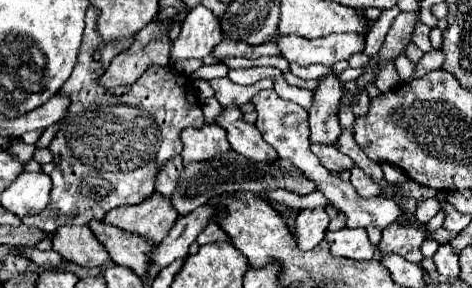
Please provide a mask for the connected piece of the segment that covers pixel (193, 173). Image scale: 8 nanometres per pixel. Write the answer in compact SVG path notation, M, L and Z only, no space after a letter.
M234 149L208 159L208 161L194 161L186 163L184 171L178 179L178 185L170 197L172 207L178 211L178 215L188 215L196 207L206 205L216 195L230 195L236 191L252 191L252 193L264 193L268 189L286 189L296 195L310 195L316 191L316 183L310 181L304 173L300 173L288 159L274 159L274 161L252 161L248 157L242 157Z

